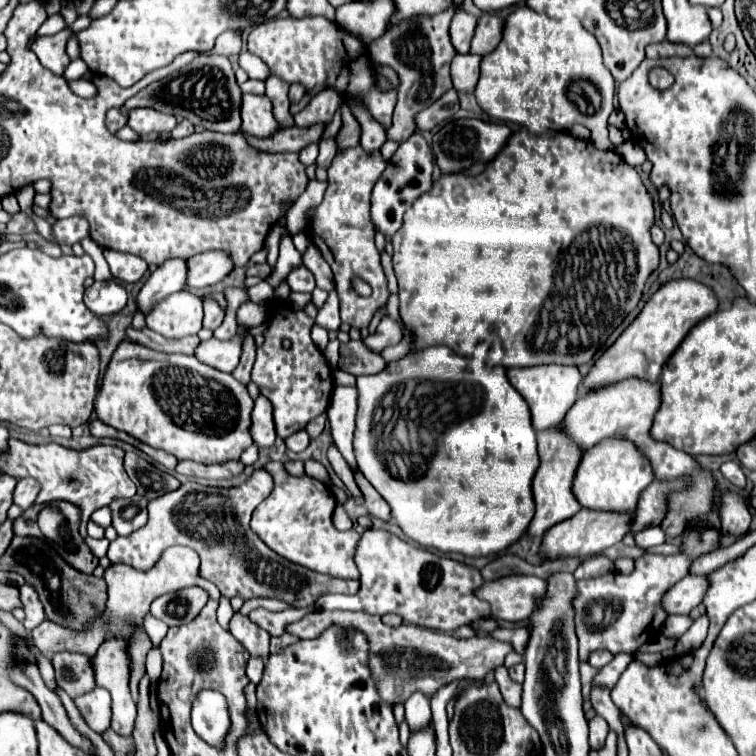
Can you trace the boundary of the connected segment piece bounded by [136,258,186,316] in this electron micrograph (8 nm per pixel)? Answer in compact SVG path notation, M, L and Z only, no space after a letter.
M170 260L164 262L160 268L156 268L142 290L136 296L136 310L144 316L150 314L152 306L160 304L170 294L184 288L186 282L186 262L184 260Z

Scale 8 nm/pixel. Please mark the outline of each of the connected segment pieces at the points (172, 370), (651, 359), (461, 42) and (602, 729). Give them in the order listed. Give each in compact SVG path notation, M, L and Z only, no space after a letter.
M122 340L114 350L94 402L94 412L104 424L128 432L152 448L166 450L178 460L194 460L200 464L240 460L242 452L252 446L252 408L254 400L250 398L246 386L240 384L232 374L220 372L200 362L196 356L160 354L128 340Z
M670 280L646 302L642 312L620 334L620 338L610 348L606 348L602 356L594 362L594 366L590 368L580 386L580 394L588 394L594 392L596 388L616 384L624 378L658 382L664 362L672 356L672 352L680 346L680 342L688 336L688 332L700 320L716 312L716 308L718 308L716 296L708 286L702 286L696 280Z
M456 12L450 24L450 40L452 46L456 48L458 54L468 54L470 52L470 40L476 28L476 18L468 12Z
M594 716L588 720L588 726L590 726L590 748L598 750L600 746L604 746L604 740L606 740L606 734L608 734L608 722L602 718L602 716Z

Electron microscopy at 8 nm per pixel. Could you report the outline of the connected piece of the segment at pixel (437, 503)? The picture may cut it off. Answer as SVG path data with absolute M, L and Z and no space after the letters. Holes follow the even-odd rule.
M480 342L474 354L464 358L452 354L446 346L428 346L424 350L408 352L388 366L380 374L358 376L358 414L356 414L356 432L354 432L354 454L358 468L366 480L380 492L392 510L392 520L402 528L402 532L428 548L438 548L440 552L460 552L466 556L490 556L500 554L506 546L516 542L530 524L534 516L532 500L532 478L540 464L536 452L536 430L530 422L530 410L524 398L512 388L506 378L506 368L496 366L490 370L486 364L488 344ZM412 380L416 404L420 404L420 422L418 422L418 440L420 446L428 446L428 464L418 480L398 480L388 470L386 464L376 454L376 434L372 424L374 408L380 404L386 392L392 386L406 384Z

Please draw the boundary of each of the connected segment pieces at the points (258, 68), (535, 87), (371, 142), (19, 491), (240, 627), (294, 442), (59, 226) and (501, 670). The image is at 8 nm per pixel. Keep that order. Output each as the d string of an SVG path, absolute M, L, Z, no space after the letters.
M249 51L242 52L239 55L238 64L240 64L240 68L242 68L250 78L266 80L266 78L268 78L268 74L270 74L268 66L266 66L258 56Z
M518 6L504 24L504 34L494 52L480 62L480 80L476 86L476 100L484 112L502 122L514 122L526 126L534 134L546 130L570 130L574 124L590 128L592 142L600 150L614 148L608 138L608 116L614 110L614 78L602 64L602 52L596 38L580 26L580 20L552 20L544 14L536 14L528 6Z
M354 106L354 116L360 120L362 126L362 138L360 138L360 146L366 152L376 152L382 148L382 144L386 142L386 128L382 128L370 114L366 108L362 106Z
M22 478L16 482L16 490L14 490L14 504L18 504L22 510L26 510L38 494L38 484L32 478Z
M234 614L230 620L230 632L232 636L244 644L244 648L250 652L250 656L258 656L268 660L270 656L270 634L256 624L252 624L246 616Z
M300 430L300 432L292 434L292 436L288 436L284 442L286 442L286 448L292 450L292 452L302 452L302 450L306 450L306 446L310 444L306 430Z
M72 216L68 220L58 220L52 224L52 236L56 244L76 244L88 236L88 222L82 216Z
M498 666L498 668L494 670L494 674L496 674L496 682L498 682L498 686L500 686L500 692L502 692L504 700L506 700L510 706L518 708L518 706L520 706L522 686L516 684L516 682L508 676L508 670L506 670L504 666Z

